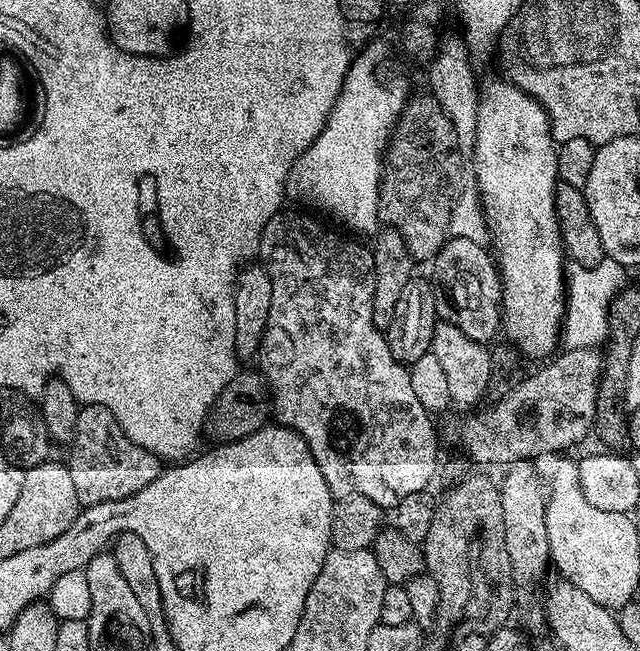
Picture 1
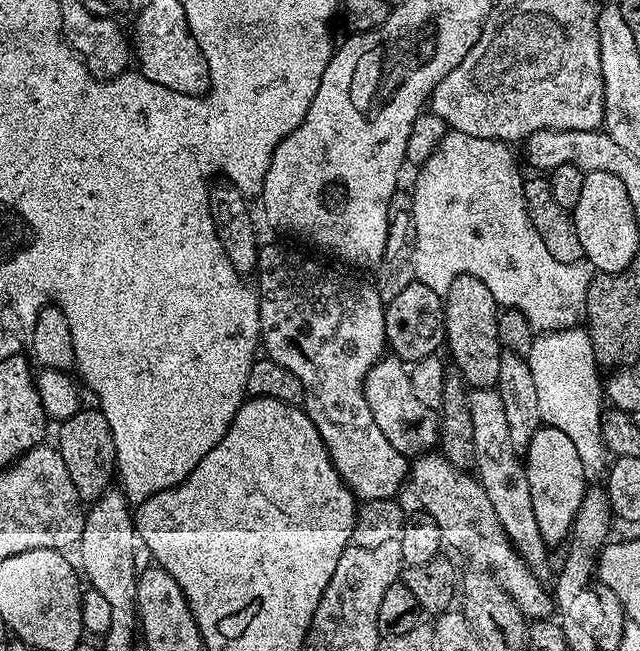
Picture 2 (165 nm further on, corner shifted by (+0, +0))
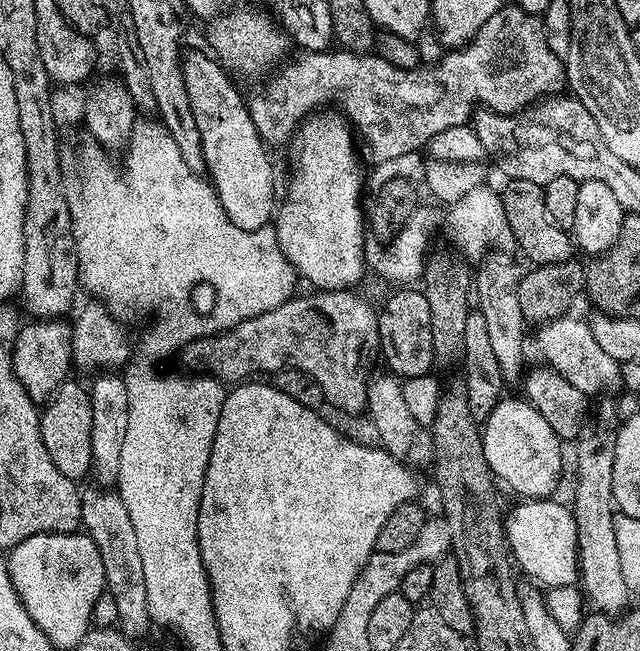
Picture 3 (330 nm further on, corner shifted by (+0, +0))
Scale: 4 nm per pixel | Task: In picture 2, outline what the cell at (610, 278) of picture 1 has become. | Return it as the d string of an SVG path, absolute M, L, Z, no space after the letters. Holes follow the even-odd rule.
M449 131L448 137L436 148L436 153L424 164L424 169L416 176L416 192L411 193L412 197L412 222L416 228L416 241L414 242L414 270L416 271L416 280L419 283L430 286L430 290L441 294L447 294L450 286L459 276L473 276L482 282L486 282L486 290L494 294L497 305L501 309L513 308L524 315L530 322L533 333L543 334L546 332L557 332L567 328L575 328L585 319L584 307L586 306L586 294L588 287L594 275L594 269L591 264L581 262L578 264L567 264L558 262L550 250L546 250L546 242L542 242L542 234L534 230L530 222L530 214L526 210L526 198L524 197L525 177L520 176L516 169L516 160L512 157L512 152L507 143L503 140L491 140L490 138L474 138L470 134Z

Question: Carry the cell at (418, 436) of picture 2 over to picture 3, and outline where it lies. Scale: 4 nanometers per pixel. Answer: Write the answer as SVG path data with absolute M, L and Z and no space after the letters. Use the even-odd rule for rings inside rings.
M316 290L311 294L313 296L293 295L282 306L266 310L266 314L244 320L238 326L227 328L225 332L192 340L179 353L178 360L189 368L185 368L189 373L207 374L228 386L259 377L256 376L259 372L275 374L284 368L302 370L310 374L318 386L322 386L325 401L329 405L333 404L344 412L363 413L368 407L368 382L373 371L372 363L378 360L380 352L380 318L377 309L372 309L362 297L355 296L356 292L352 290Z

